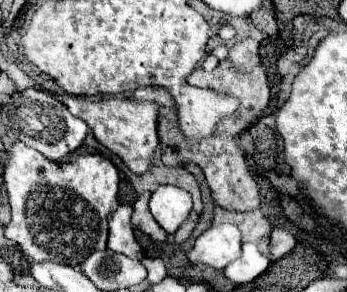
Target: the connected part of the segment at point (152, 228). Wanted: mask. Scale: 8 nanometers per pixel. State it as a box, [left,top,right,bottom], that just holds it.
[132,191,168,241]

